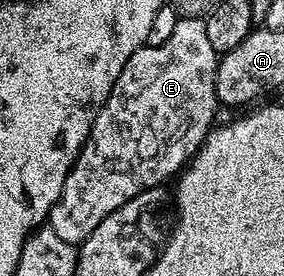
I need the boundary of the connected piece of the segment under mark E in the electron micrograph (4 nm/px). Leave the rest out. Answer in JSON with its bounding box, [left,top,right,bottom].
[48,16,220,247]

